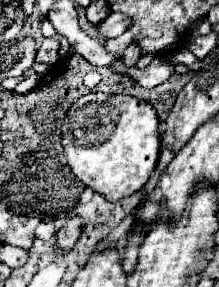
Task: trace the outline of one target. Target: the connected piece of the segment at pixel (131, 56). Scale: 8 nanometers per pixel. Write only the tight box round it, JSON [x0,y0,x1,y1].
[121,44,143,67]

